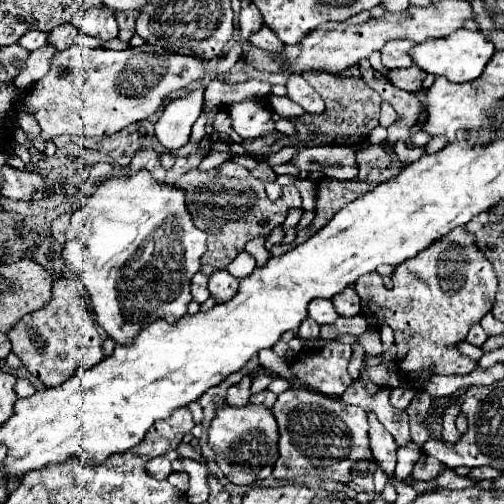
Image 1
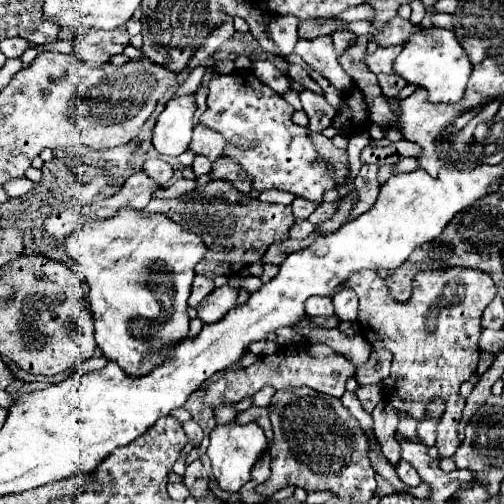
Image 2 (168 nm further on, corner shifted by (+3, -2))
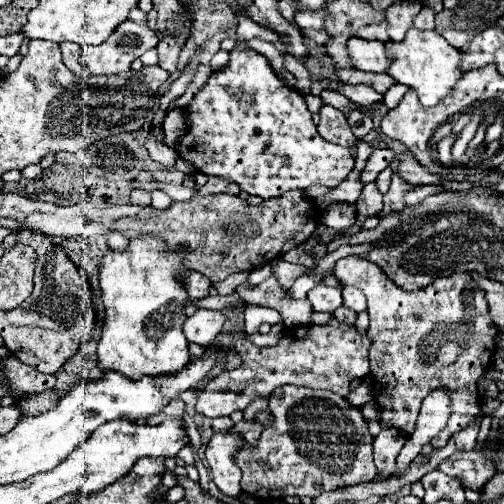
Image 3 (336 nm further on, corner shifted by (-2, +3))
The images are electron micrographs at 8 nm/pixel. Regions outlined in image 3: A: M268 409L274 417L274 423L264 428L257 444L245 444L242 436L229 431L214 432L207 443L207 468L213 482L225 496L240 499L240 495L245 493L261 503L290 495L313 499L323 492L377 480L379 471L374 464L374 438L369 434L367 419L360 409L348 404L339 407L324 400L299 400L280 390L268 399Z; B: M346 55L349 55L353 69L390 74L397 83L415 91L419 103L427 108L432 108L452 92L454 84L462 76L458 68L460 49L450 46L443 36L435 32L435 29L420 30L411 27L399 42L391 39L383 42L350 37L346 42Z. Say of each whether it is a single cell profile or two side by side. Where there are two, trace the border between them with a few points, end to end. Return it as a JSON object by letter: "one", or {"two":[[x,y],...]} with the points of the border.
{"A":{"two":[[244,443],[233,455],[234,463],[241,473],[239,485],[242,492]]},"B":{"two":[[385,42],[384,51],[389,61],[386,72]]}}

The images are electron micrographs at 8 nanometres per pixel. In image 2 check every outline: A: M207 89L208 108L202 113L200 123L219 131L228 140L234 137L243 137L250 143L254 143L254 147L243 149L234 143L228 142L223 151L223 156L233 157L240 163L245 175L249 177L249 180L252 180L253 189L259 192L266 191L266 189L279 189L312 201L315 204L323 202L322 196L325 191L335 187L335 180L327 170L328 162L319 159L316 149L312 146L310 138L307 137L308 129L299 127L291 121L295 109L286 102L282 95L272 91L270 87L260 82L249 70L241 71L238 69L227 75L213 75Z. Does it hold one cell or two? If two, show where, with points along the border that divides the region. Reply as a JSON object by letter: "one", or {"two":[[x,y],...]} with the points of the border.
{"A":"one"}

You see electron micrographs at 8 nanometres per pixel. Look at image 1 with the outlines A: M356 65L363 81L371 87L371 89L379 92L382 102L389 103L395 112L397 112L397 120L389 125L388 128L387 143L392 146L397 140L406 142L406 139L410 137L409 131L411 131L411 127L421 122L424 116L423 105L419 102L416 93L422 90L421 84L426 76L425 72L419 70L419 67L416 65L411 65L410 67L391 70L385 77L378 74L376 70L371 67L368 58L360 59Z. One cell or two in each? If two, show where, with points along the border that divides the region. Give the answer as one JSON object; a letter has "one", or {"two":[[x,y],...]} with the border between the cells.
{"A":{"two":[[386,76],[392,84],[415,93]]}}

